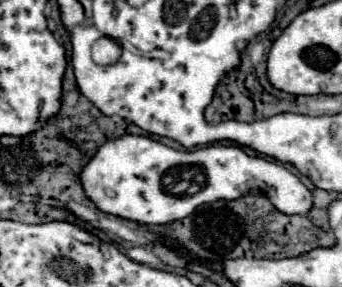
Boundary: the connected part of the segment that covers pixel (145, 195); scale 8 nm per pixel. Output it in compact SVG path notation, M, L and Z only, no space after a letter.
M123 134L117 140L107 140L93 160L81 170L81 184L87 194L87 198L105 214L119 216L125 220L133 220L139 224L163 224L173 222L177 218L189 216L197 206L205 202L215 200L235 200L241 198L247 182L261 182L265 180L265 196L273 202L273 206L279 212L285 214L307 214L311 208L311 192L303 186L303 182L293 176L283 166L275 164L275 161L263 160L263 158L251 158L237 146L207 146L199 150L173 150L157 140L151 140L149 136L135 136L135 134Z

